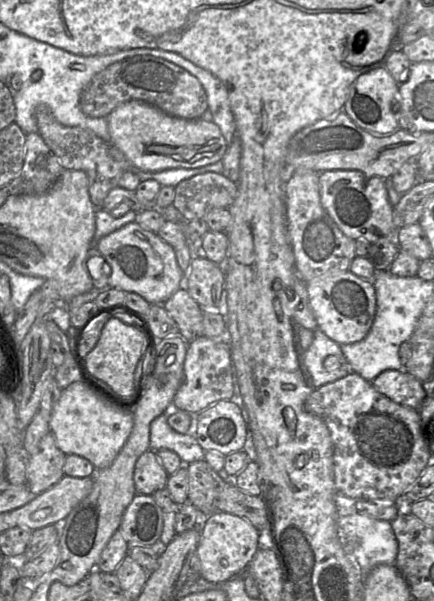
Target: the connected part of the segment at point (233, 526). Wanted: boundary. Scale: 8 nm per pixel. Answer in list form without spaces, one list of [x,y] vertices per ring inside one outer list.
[[[215,512],[202,518],[202,524],[196,528],[199,528],[201,532],[196,549],[196,555],[201,564],[201,577],[211,583],[224,583],[244,572],[258,549],[262,547],[263,534],[246,519],[230,513]]]

